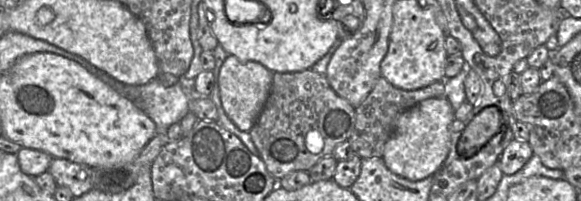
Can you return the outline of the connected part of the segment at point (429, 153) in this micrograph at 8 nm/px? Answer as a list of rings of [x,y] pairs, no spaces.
[[[446,97],[428,98],[401,113],[392,136],[386,142],[382,159],[394,174],[410,181],[420,181],[431,177],[444,163],[450,151],[450,128],[454,119],[451,103]]]

